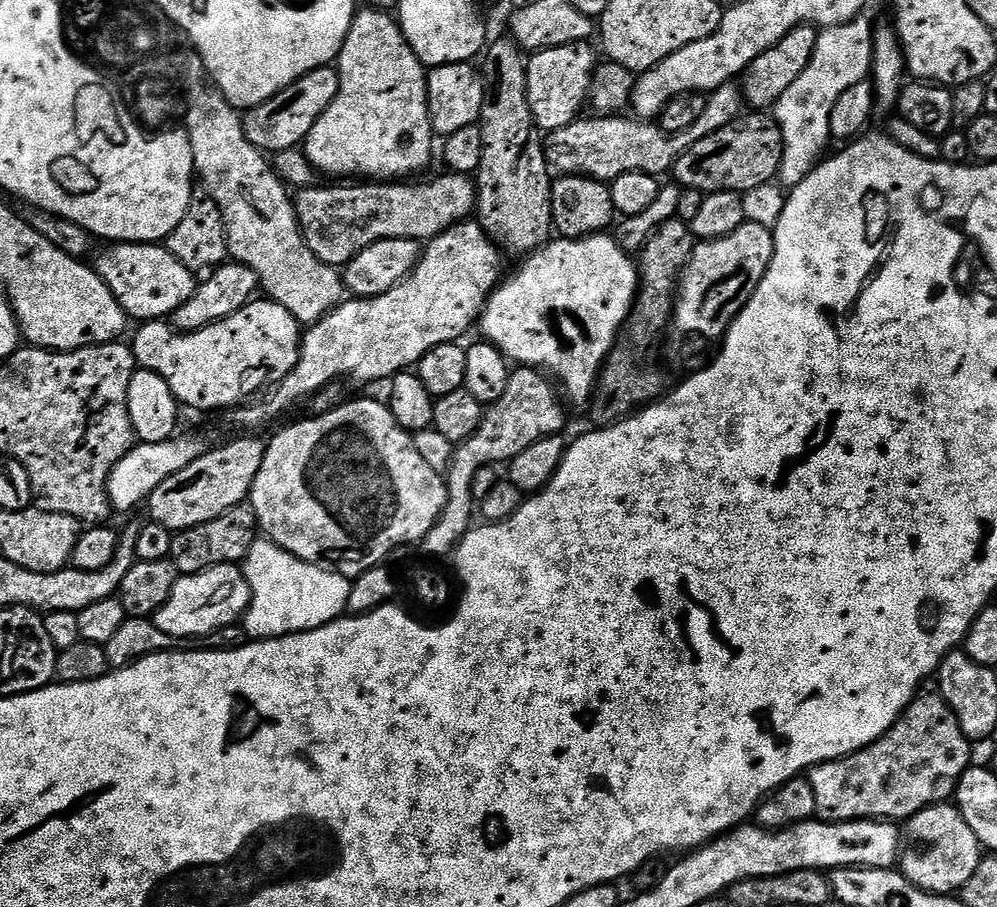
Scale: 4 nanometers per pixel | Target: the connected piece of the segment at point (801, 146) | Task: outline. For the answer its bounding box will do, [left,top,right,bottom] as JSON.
[774,14,874,189]

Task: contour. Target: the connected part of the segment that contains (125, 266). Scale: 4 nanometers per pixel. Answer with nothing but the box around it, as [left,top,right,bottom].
[94,242,198,322]

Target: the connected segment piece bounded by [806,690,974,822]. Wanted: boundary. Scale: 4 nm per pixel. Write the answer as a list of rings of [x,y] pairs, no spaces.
[[[921,690],[882,738],[841,760],[818,765],[806,779],[814,786],[819,819],[906,822],[922,809],[955,797],[962,774],[973,763],[972,748],[973,741],[962,734],[939,691]]]

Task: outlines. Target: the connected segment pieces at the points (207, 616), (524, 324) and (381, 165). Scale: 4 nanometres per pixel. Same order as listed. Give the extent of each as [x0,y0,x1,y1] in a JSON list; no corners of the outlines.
[[155,564,250,636],[478,234,638,405],[302,7,434,182]]

